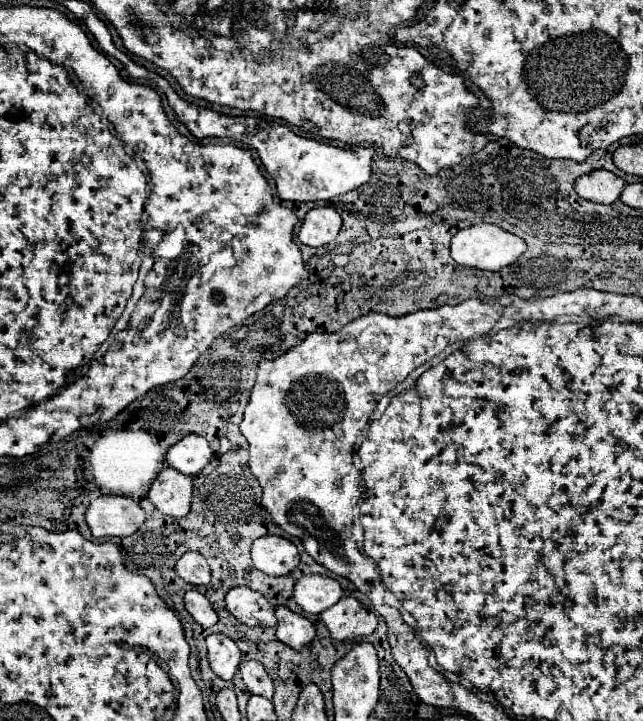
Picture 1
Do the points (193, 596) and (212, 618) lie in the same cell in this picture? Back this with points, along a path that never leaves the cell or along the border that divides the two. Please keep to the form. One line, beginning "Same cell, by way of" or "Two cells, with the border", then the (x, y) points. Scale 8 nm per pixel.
Same cell, by way of (199, 611)

